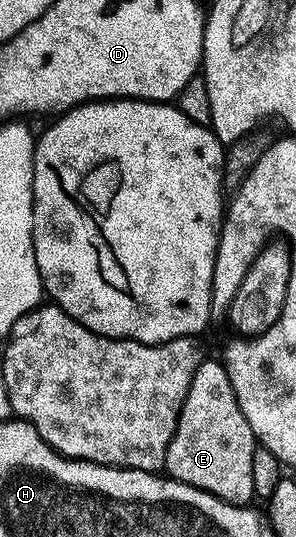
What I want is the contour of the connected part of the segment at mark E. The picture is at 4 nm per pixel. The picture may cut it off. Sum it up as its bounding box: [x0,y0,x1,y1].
[164,359,259,506]

